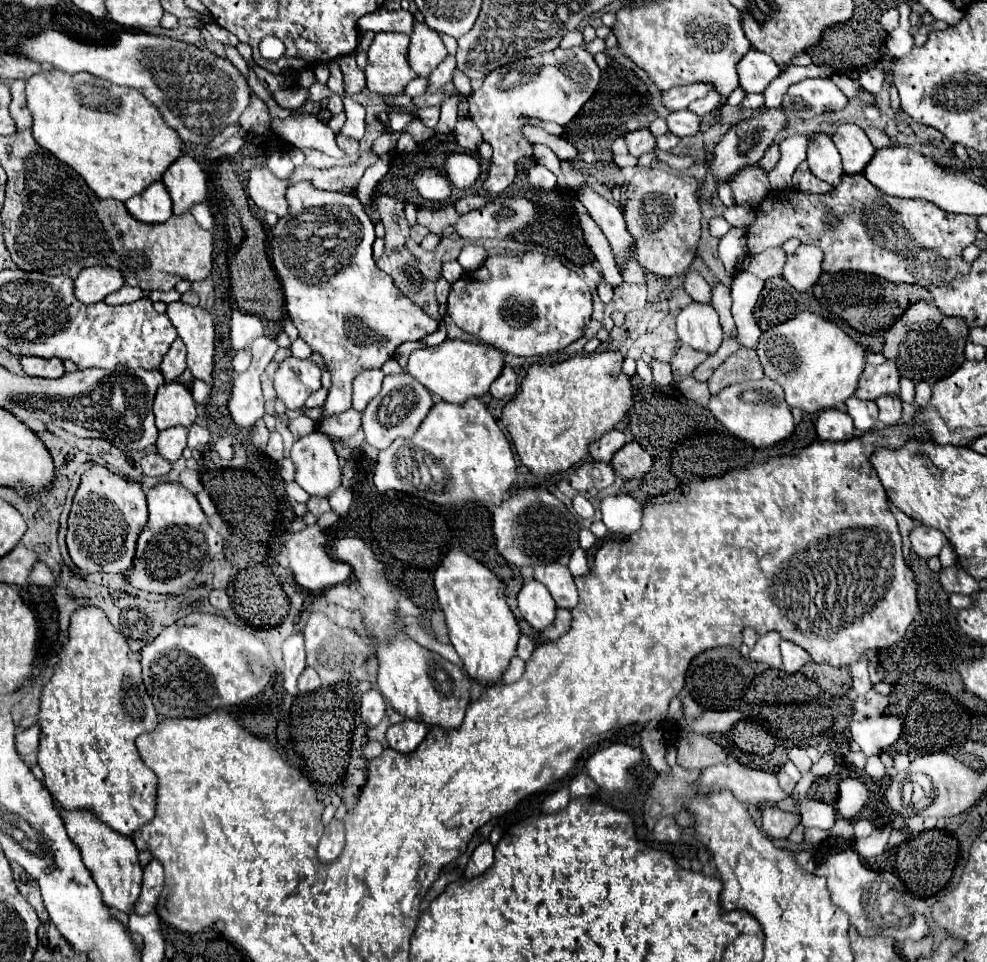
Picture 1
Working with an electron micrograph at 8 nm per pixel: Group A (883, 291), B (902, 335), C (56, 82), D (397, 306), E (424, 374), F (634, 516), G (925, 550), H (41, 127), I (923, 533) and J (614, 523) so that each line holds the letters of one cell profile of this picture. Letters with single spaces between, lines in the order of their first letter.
A
B
C H
D
E
F J
G I

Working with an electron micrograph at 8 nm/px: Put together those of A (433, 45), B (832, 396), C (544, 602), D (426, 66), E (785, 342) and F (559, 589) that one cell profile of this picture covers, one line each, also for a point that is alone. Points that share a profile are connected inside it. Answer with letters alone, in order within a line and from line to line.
A D
B E
C
F

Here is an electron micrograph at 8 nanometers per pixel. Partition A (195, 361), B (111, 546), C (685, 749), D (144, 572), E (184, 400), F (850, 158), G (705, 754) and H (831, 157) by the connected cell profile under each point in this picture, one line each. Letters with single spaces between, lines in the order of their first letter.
A
B
C G
D
E
F
H

